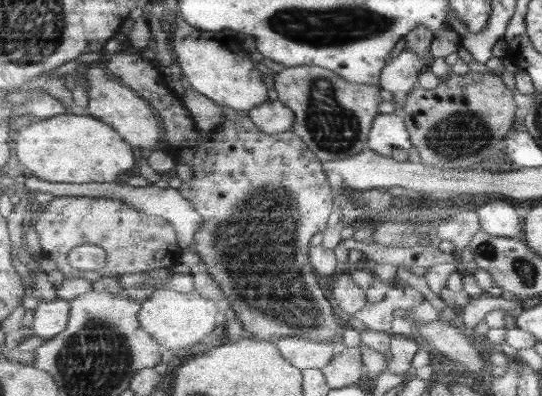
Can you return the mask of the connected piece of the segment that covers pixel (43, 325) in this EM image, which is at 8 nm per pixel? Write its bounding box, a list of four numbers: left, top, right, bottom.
[35,299,73,339]

